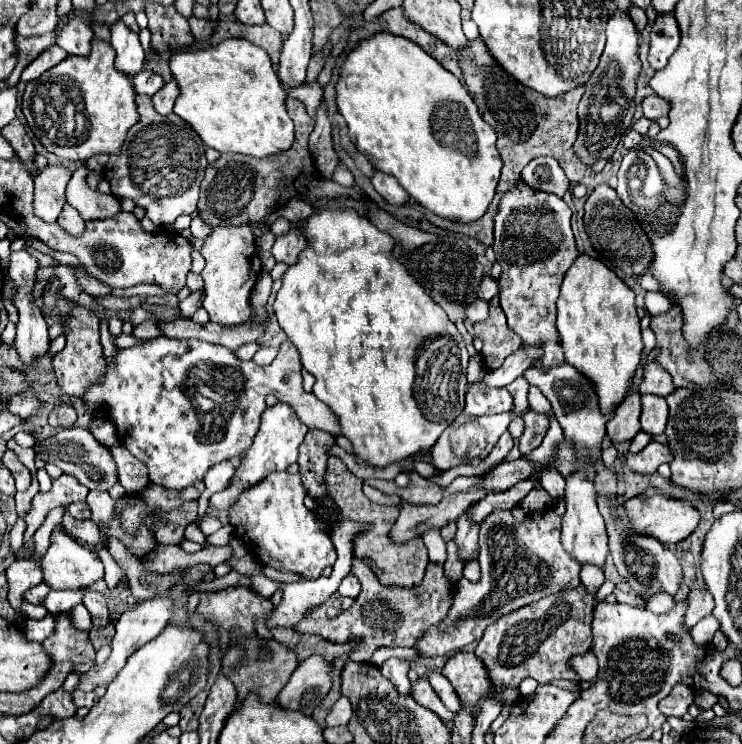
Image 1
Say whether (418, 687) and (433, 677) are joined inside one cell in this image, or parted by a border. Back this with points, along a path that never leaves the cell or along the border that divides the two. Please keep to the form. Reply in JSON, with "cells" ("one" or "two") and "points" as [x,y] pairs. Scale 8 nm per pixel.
{"cells":"two","points":[[427,680],[440,697],[440,700],[446,705],[446,708],[457,713]]}

